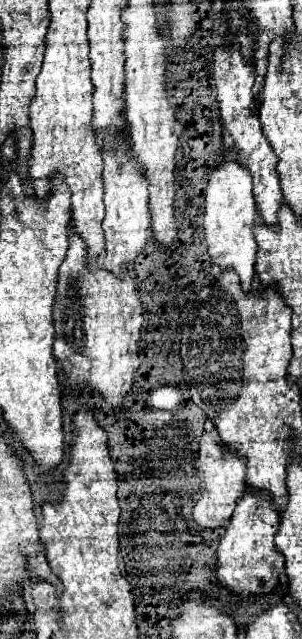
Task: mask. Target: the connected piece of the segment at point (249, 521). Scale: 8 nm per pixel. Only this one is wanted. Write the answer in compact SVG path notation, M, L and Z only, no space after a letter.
M248 488L238 498L236 510L228 520L226 534L222 536L216 552L218 582L224 588L240 596L254 596L266 594L278 584L278 578L284 568L284 556L274 546L274 532L278 532L278 520L280 512L272 504L270 492L256 492Z

